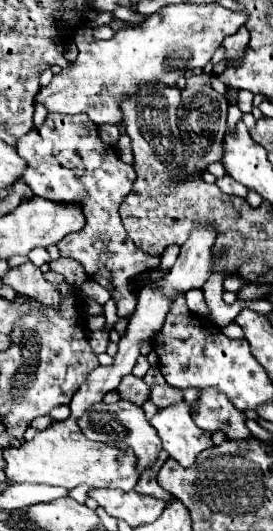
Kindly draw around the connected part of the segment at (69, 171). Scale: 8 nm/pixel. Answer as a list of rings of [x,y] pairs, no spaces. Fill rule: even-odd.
[[[49,114],[39,128],[33,128],[17,142],[17,152],[27,162],[23,180],[27,186],[31,186],[33,194],[59,204],[77,204],[85,214],[87,222],[83,230],[67,234],[57,244],[61,256],[79,260],[87,276],[113,294],[113,300],[117,302],[117,314],[131,316],[139,294],[139,284],[133,280],[137,276],[145,278],[159,264],[159,258],[143,254],[127,238],[119,218],[119,206],[131,192],[131,184],[135,180],[133,166],[119,158],[115,146],[109,146],[99,138],[97,126],[87,118],[87,114]]]

